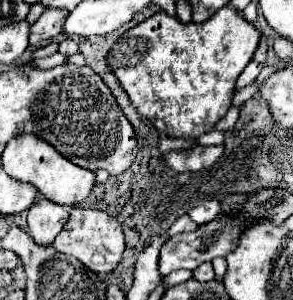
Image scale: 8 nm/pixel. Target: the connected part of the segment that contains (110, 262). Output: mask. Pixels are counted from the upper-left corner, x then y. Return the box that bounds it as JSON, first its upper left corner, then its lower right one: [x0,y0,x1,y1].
[53,208,125,274]

